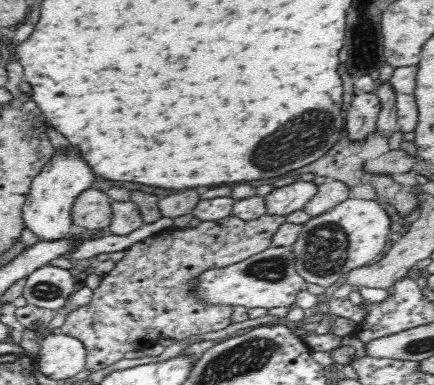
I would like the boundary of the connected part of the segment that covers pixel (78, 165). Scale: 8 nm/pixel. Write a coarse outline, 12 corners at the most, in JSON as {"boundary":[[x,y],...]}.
{"boundary":[[76,150],[55,154],[22,207],[39,240],[69,236],[94,182]]}

